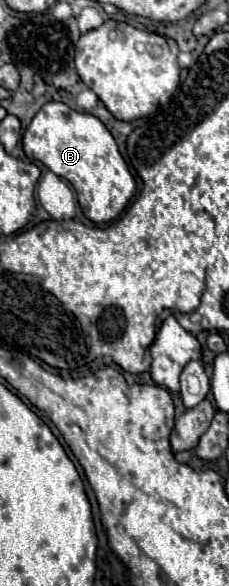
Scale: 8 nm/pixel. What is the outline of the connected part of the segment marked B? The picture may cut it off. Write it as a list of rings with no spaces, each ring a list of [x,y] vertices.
[[[48,102],[28,124],[22,144],[30,160],[42,162],[48,170],[74,186],[84,216],[96,224],[118,218],[136,192],[136,182],[128,172],[112,134],[92,114],[76,112],[62,102]]]

